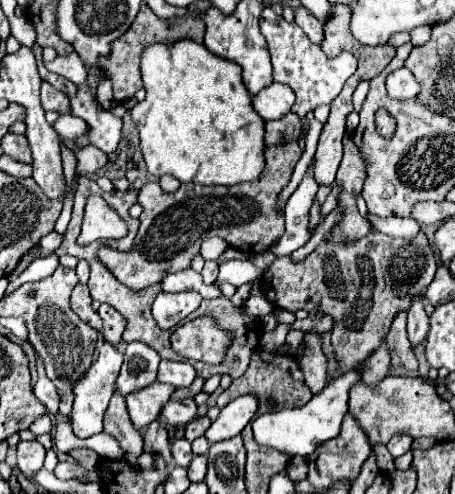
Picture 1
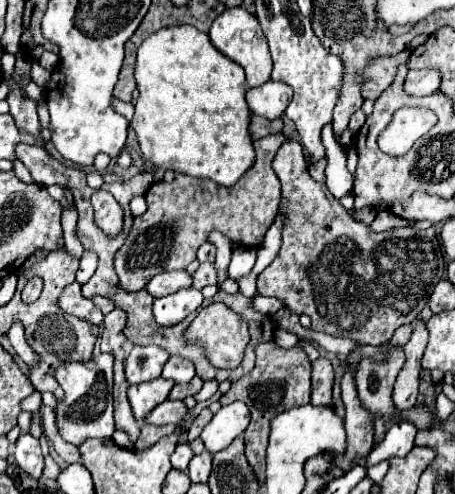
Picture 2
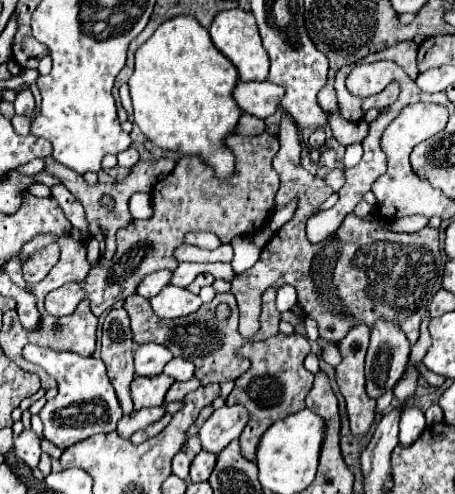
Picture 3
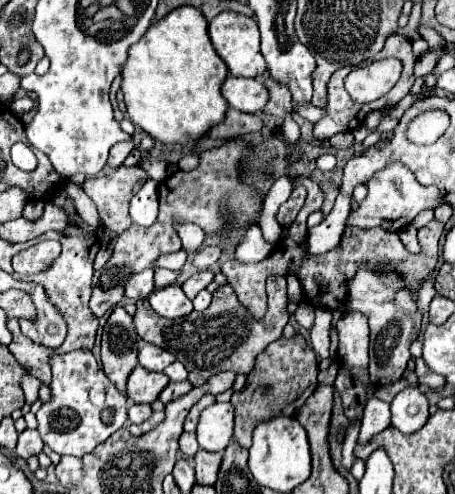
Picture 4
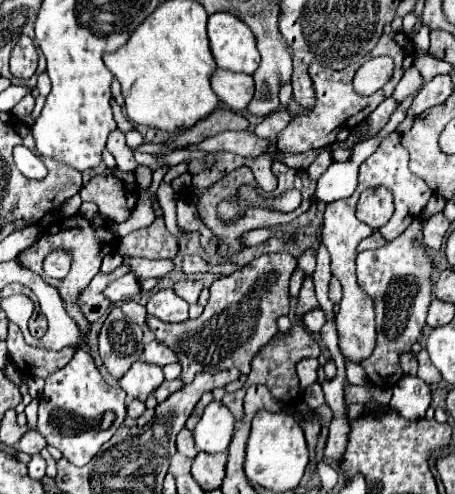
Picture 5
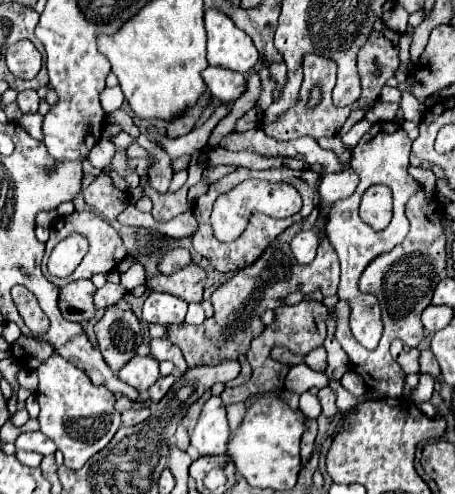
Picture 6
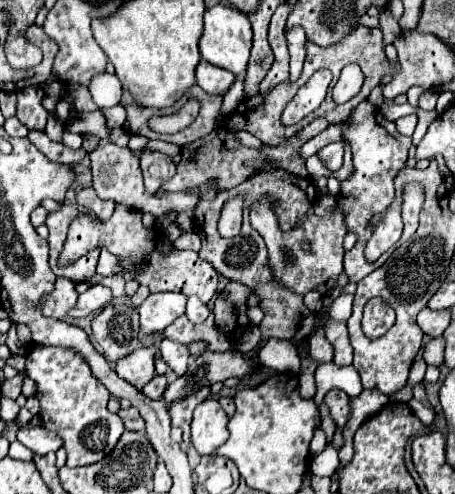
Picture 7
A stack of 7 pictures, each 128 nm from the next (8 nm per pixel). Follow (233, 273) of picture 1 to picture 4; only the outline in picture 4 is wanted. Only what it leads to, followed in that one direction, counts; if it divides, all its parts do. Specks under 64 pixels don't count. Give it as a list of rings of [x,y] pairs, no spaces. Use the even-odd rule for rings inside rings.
[[[248,226],[240,242],[236,244],[236,260],[238,262],[258,262],[268,256],[268,252],[274,248],[274,244],[268,244],[262,240],[262,232],[258,226]]]

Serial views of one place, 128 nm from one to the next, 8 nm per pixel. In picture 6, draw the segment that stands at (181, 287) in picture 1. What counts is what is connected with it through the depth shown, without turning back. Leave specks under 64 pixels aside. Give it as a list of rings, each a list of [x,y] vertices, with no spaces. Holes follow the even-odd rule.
[[[108,282],[108,284],[104,284],[102,288],[96,290],[94,300],[96,300],[96,306],[98,306],[98,308],[108,308],[108,306],[112,306],[112,304],[118,304],[126,294],[128,294],[128,290],[126,290],[122,284],[112,284],[112,282]]]

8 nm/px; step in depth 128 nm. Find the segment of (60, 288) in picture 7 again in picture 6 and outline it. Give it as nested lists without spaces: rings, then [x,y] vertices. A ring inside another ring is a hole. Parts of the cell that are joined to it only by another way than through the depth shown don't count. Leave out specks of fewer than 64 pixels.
[[[78,280],[62,288],[60,290],[60,310],[64,318],[70,322],[92,320],[98,310],[94,306],[94,294],[96,294],[96,286],[92,284],[92,280]]]

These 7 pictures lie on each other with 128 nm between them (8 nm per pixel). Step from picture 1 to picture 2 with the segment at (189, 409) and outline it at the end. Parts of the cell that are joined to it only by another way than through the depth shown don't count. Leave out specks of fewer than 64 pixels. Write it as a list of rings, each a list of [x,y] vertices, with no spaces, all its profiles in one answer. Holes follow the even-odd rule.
[[[166,400],[166,402],[162,402],[160,406],[156,406],[156,408],[148,414],[148,418],[146,418],[144,422],[156,424],[156,426],[164,426],[164,424],[174,424],[174,426],[178,426],[178,424],[184,420],[184,416],[188,416],[188,408],[186,408],[186,404],[184,404],[182,400],[176,400],[176,402]]]

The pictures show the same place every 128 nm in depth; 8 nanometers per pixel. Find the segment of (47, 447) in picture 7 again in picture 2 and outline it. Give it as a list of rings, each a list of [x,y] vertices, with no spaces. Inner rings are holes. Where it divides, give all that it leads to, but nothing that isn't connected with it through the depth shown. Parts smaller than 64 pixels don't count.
[[[22,434],[18,438],[18,442],[14,444],[14,458],[16,458],[16,464],[28,472],[32,478],[40,478],[42,476],[42,470],[44,470],[44,458],[42,458],[42,452],[40,452],[40,442],[30,436],[30,434]]]

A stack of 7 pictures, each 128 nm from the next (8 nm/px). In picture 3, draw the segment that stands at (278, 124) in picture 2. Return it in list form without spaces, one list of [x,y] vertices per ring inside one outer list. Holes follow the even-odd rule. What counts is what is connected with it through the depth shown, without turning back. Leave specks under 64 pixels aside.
[[[242,114],[240,116],[240,122],[238,122],[238,128],[236,128],[236,134],[242,134],[242,136],[258,136],[258,134],[264,134],[264,120],[256,118],[256,116],[250,116],[250,114]]]

